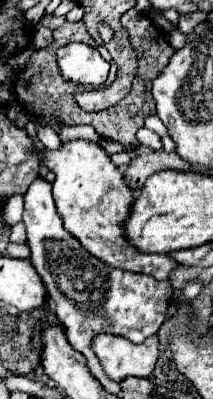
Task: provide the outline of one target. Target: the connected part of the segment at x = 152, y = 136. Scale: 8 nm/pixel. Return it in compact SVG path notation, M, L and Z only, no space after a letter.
M141 128L137 132L137 140L141 142L141 146L145 148L151 148L151 150L159 150L163 144L161 144L161 138L153 132L153 130L147 130L147 128Z

